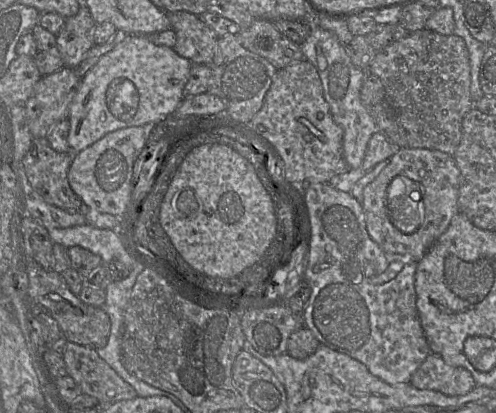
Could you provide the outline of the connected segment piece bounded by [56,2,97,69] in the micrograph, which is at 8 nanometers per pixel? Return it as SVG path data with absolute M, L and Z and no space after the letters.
M83 2L75 16L65 19L56 42L64 67L75 69L82 62L95 45L93 36L96 26L89 8Z

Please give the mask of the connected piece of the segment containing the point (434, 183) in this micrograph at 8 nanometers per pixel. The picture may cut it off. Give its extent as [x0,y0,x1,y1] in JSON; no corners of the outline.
[361,148,460,261]

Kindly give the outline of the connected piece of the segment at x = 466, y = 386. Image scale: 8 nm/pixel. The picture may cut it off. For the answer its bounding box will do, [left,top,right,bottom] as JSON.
[409,353,477,396]

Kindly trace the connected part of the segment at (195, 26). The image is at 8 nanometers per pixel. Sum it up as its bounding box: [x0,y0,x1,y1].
[168,11,217,65]

